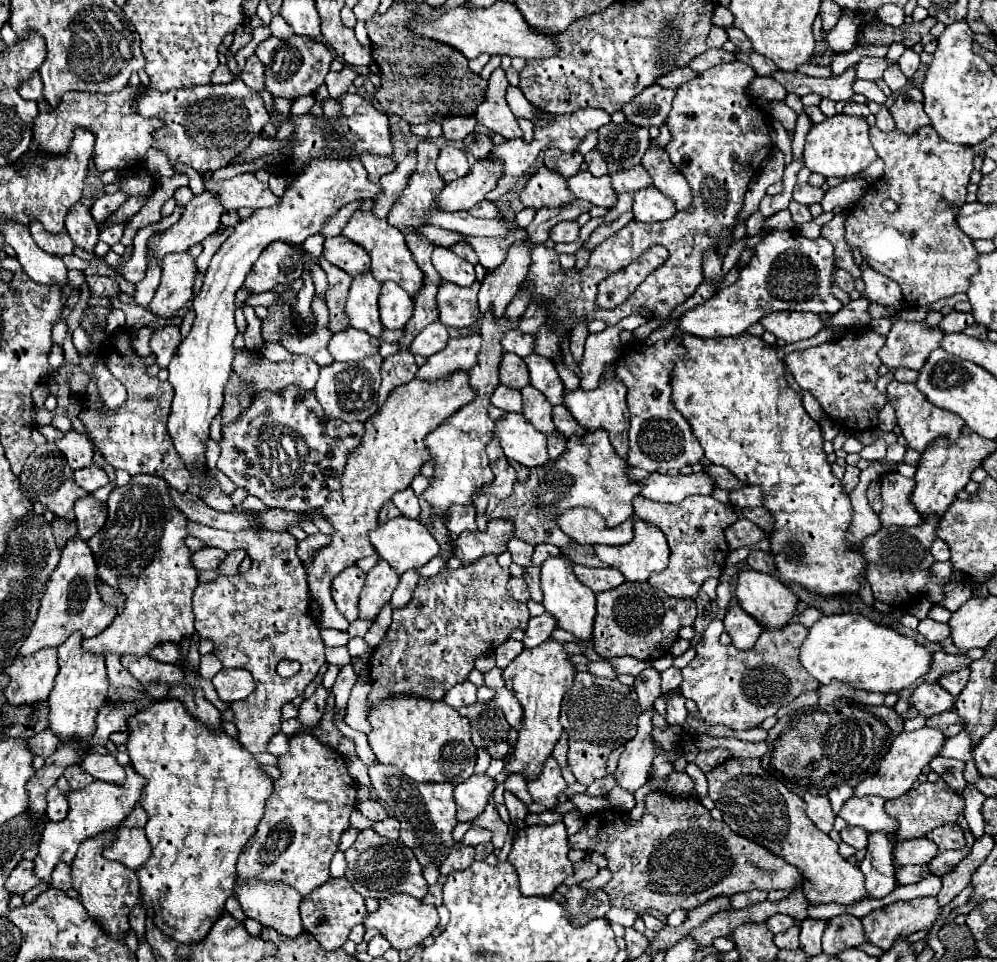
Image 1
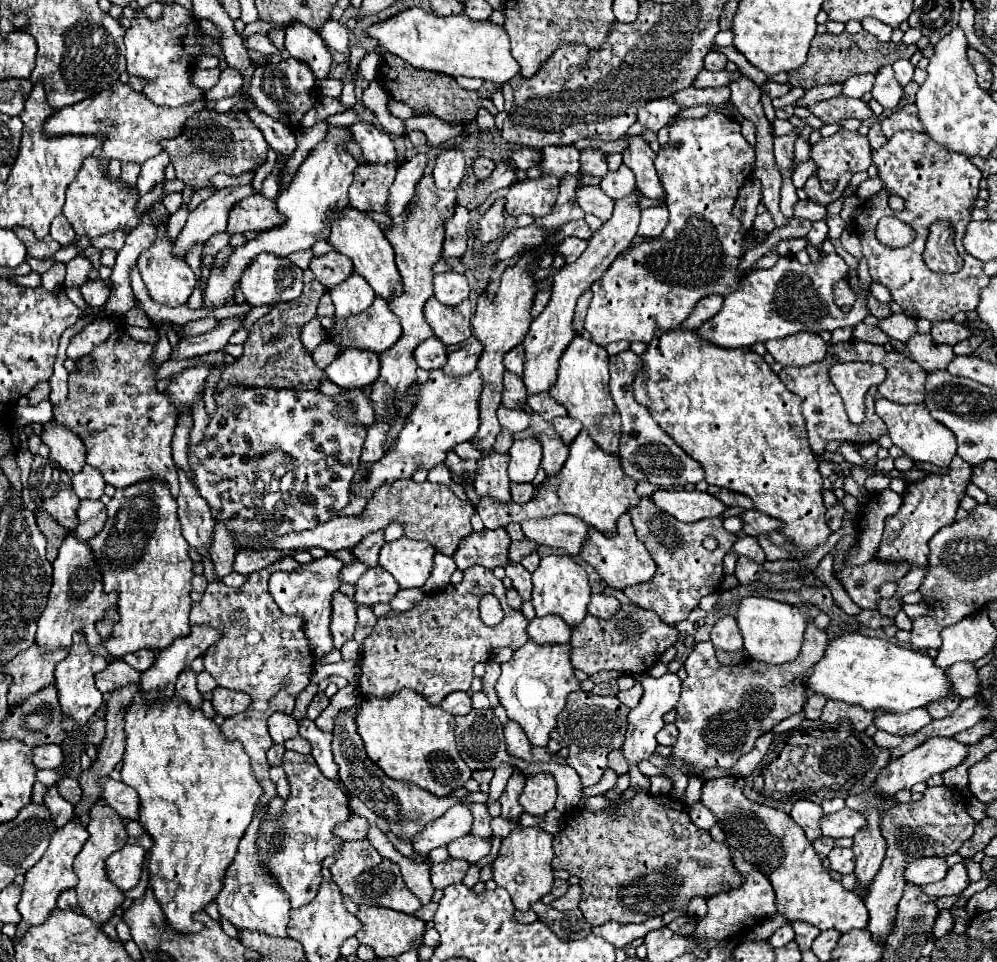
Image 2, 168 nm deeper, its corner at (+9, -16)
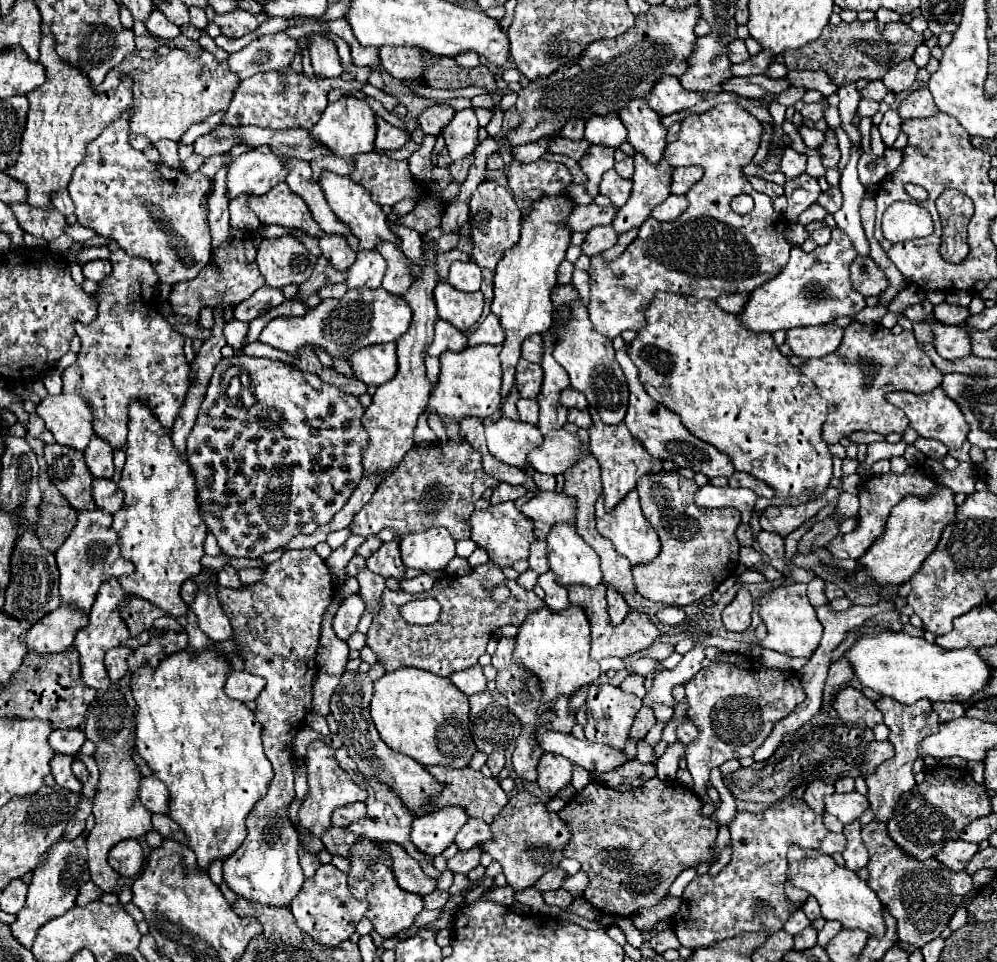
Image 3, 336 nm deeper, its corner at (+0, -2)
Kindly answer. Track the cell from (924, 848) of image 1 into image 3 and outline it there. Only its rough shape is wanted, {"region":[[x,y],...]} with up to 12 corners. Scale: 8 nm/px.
{"region":[[950,840],[936,858],[950,870],[964,870],[974,842]]}

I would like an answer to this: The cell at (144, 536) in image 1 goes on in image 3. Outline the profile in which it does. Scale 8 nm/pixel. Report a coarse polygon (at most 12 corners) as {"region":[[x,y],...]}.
{"region":[[140,400],[114,514],[128,594],[186,616],[208,528],[188,460]]}

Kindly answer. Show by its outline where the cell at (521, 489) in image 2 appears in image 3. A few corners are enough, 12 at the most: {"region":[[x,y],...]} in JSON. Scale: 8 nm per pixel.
{"region":[[530,472],[540,490],[554,490],[554,476]]}

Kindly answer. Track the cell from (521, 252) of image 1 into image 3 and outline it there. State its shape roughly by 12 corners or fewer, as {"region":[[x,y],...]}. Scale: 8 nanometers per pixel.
{"region":[[592,144],[578,162],[588,176],[586,190],[598,194],[600,178],[614,168],[614,148]]}

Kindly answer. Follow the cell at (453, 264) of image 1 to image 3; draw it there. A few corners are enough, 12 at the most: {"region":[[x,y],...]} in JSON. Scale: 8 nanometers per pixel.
{"region":[[454,262],[448,284],[462,292],[480,290],[482,272],[474,262]]}

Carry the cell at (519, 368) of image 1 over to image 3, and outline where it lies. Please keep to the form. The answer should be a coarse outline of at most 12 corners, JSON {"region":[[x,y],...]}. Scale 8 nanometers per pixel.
{"region":[[520,358],[516,386],[522,398],[536,398],[544,372]]}

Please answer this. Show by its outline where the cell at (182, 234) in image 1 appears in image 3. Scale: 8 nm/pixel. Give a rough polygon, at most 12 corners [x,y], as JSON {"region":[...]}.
{"region":[[268,146],[238,156],[228,196],[268,194],[286,180],[286,160]]}

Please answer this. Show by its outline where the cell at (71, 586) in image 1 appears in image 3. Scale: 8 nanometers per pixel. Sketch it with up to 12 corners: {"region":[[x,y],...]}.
{"region":[[80,510],[56,550],[62,602],[90,612],[100,584],[130,574],[112,514]]}

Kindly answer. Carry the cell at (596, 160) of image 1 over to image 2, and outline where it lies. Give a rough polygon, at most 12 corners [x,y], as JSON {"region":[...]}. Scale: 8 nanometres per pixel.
{"region":[[593,148],[581,150],[581,176],[603,178],[605,154]]}

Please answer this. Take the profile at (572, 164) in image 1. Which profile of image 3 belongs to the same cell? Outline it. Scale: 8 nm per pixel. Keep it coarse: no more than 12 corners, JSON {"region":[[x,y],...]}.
{"region":[[568,118],[560,136],[584,138],[584,120]]}

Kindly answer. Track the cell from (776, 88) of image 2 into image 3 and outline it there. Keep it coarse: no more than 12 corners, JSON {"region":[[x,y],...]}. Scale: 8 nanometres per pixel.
{"region":[[790,72],[792,86],[818,90],[822,96],[838,92],[826,72]]}

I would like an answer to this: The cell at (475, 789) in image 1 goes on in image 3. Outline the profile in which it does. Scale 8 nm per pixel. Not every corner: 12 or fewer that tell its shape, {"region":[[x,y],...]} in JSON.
{"region":[[460,806],[414,818],[410,840],[438,856],[468,816]]}

